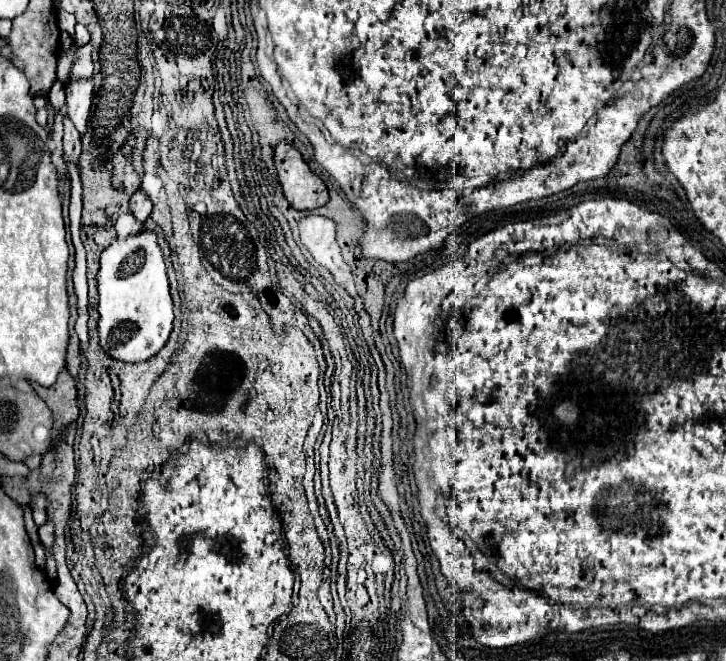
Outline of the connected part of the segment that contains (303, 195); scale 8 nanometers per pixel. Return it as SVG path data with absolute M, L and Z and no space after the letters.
M280 141L274 149L274 167L282 193L294 209L304 211L326 205L328 201L326 185L318 175L310 171L302 155L286 141Z

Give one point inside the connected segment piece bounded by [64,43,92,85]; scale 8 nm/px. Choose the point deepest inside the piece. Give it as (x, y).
(82, 65)

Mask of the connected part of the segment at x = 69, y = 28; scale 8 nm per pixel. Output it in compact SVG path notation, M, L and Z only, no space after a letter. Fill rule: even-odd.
M60 9L57 14L58 27L61 31L67 32L71 38L73 38L75 33L76 19L74 14L68 14L64 9Z

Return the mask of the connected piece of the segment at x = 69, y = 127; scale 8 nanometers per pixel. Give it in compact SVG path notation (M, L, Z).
M64 117L64 161L72 161L74 165L78 165L80 153L82 153L80 135L76 127L70 123L70 119Z

